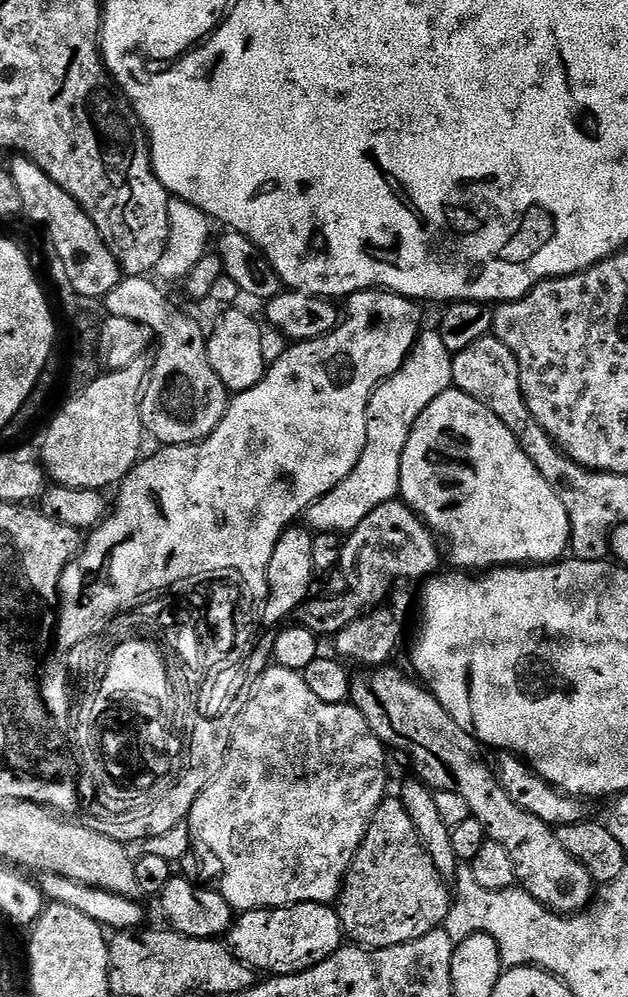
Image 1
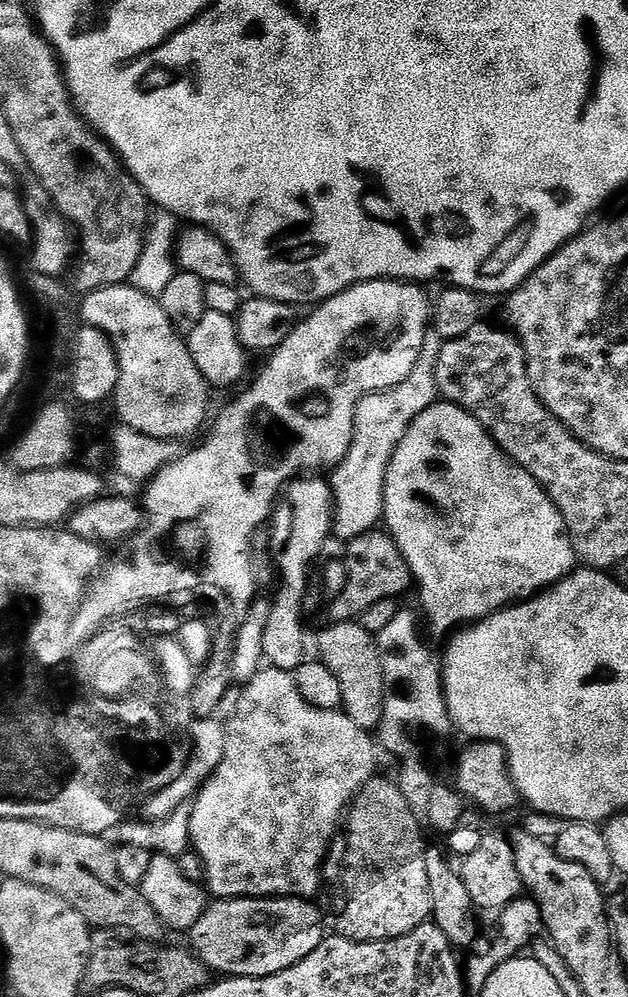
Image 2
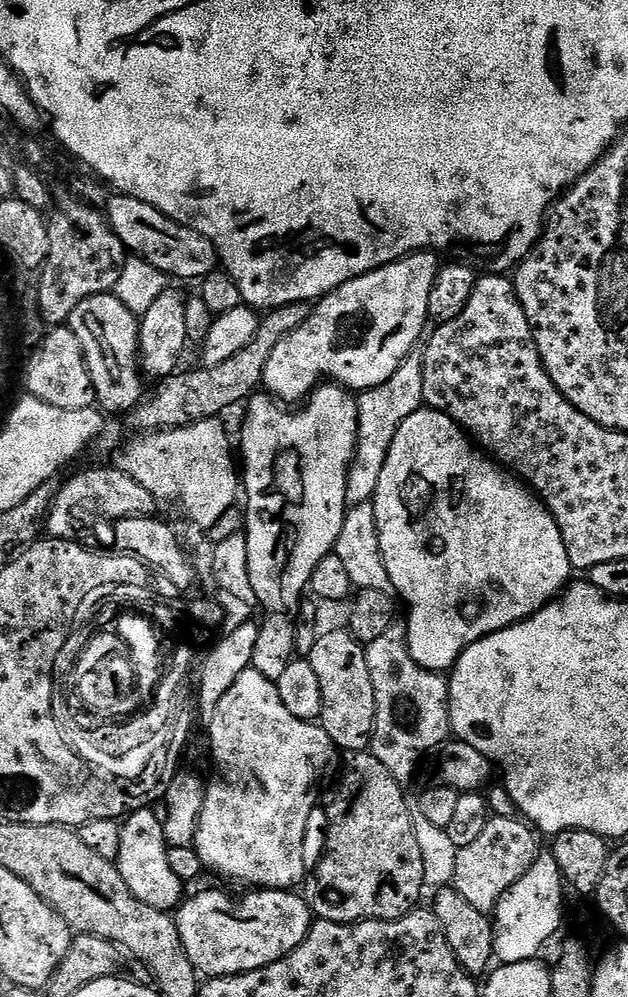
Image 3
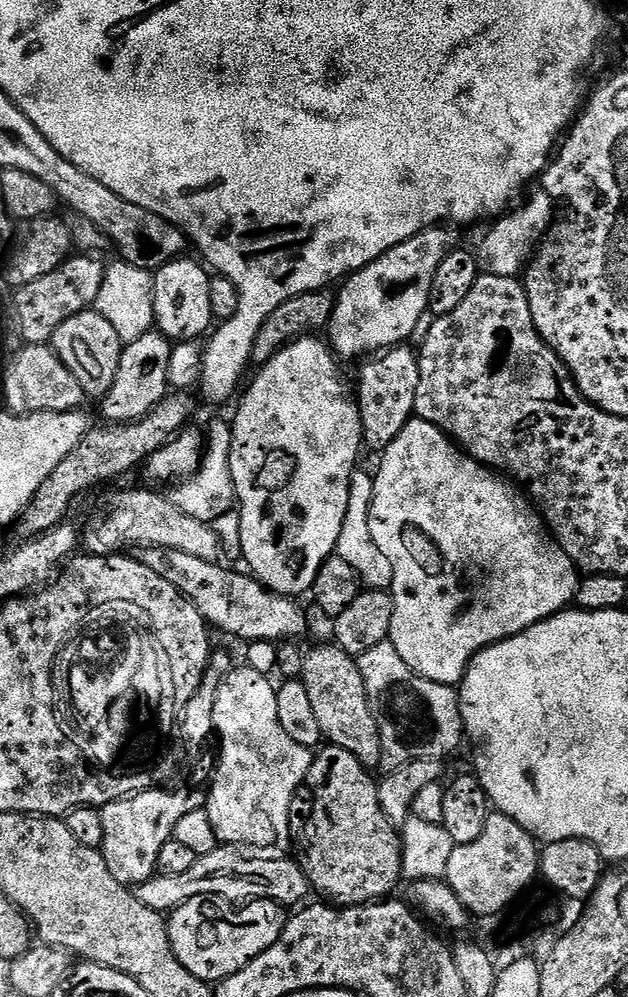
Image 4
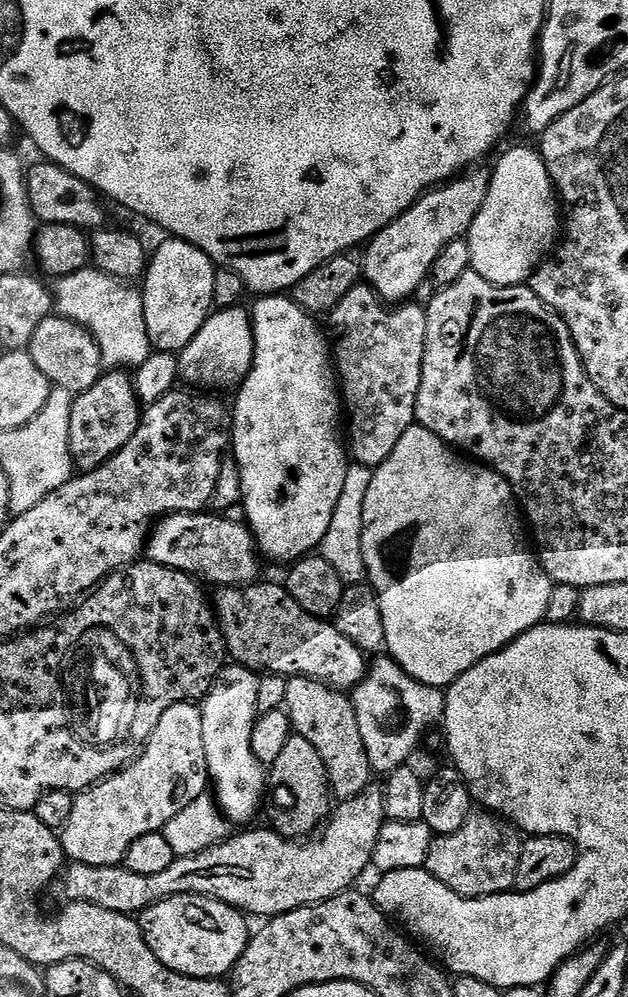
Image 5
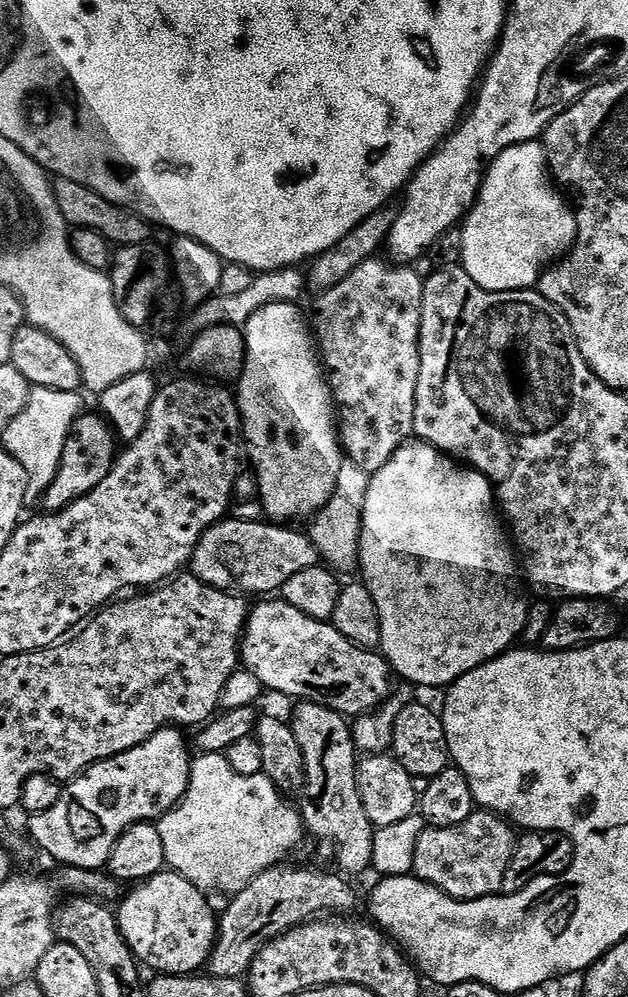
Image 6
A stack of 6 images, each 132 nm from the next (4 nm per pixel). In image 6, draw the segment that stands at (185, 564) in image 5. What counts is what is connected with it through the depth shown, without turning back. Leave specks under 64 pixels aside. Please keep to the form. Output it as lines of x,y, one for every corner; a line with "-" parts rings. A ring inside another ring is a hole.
225,518
210,526
202,534
202,538
196,544
196,549
190,561
191,575
197,576
202,582
221,588
223,592
233,594
249,594
248,592
264,592
260,594
276,594
280,588
299,574
301,570
310,570
321,563
320,552
311,540
309,533
295,532
295,527
281,526
276,522
238,521
233,518

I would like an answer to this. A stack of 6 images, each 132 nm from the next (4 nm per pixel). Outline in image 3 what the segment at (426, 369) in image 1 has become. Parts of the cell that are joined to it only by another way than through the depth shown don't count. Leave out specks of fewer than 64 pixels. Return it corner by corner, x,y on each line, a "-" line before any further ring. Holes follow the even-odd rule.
417,346
394,370
394,374
382,386
367,388
359,393
358,434
356,435
356,453
352,456
352,465
348,467
346,482
346,498
349,505
362,504
371,501
376,494
378,478
382,478
382,466
386,466
386,454
390,450
390,442
394,442
394,434
398,426
410,414
425,407
424,391
422,390
422,374
424,373
424,350

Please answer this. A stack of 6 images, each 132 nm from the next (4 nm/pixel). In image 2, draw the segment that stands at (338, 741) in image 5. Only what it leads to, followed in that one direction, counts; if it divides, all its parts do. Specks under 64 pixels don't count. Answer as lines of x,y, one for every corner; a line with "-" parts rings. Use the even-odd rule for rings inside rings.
349,622
328,626
316,644
320,647
319,659
328,667
330,674
338,678
338,686
342,686
342,710
350,722
365,730
379,729
383,718
384,680
377,637
367,632
363,623

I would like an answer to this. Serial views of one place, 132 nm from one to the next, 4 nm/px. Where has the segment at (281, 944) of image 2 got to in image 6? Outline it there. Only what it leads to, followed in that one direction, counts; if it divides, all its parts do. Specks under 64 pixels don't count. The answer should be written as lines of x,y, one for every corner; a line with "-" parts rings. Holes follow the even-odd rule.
171,870
159,872
158,875
137,883
129,892
132,893
129,896
127,893
115,909
116,925
120,927
122,938
130,946
137,961
145,969
153,968
153,973
166,976
191,976
199,973
207,965
216,946
218,931
218,916
215,911
212,913
212,908
208,905
209,897
189,880

